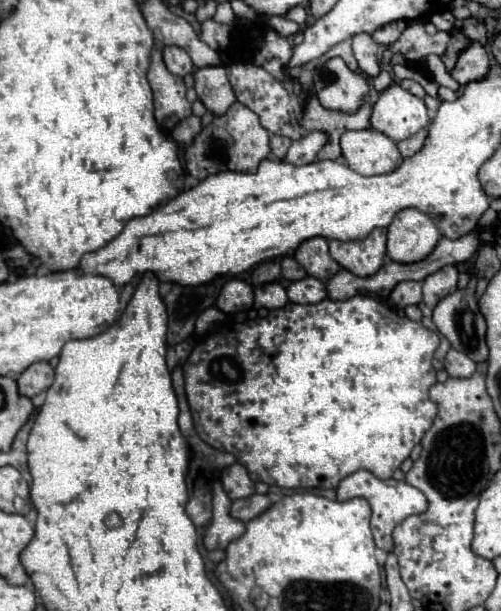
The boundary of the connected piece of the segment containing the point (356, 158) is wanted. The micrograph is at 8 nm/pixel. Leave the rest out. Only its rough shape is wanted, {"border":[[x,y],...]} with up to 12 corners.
{"border":[[375,129],[345,131],[341,149],[361,175],[391,173],[403,161]]}

